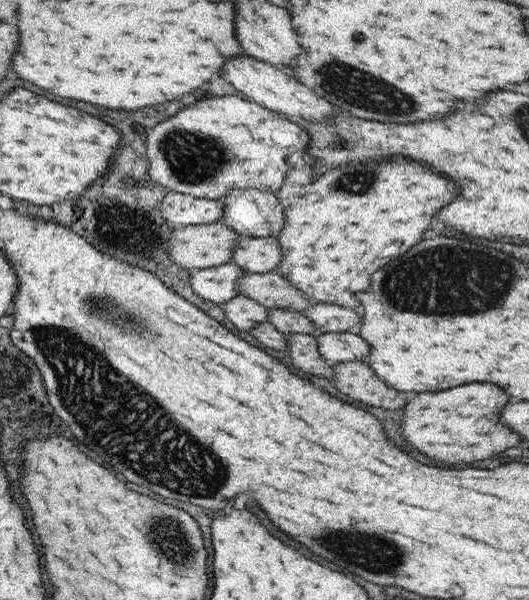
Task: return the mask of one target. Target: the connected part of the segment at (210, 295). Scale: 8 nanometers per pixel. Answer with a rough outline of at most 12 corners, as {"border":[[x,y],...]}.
{"border":[[229,262],[189,272],[192,291],[220,305],[245,270]]}

